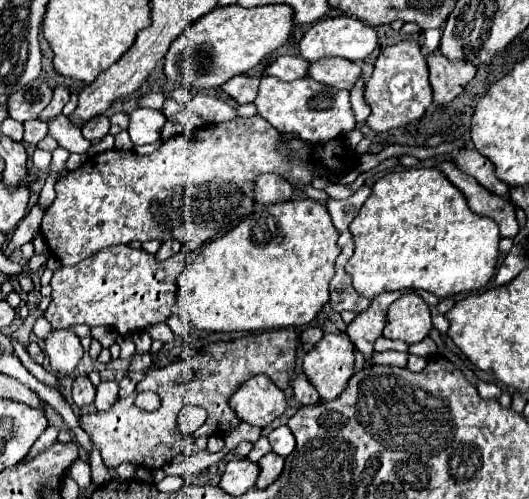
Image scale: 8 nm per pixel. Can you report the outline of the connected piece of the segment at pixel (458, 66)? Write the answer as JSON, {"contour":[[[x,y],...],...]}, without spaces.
{"contour":[[[437,48],[427,54],[427,66],[431,74],[433,102],[437,106],[449,104],[457,94],[463,92],[465,84],[475,76],[475,64],[469,60],[449,60]]]}

